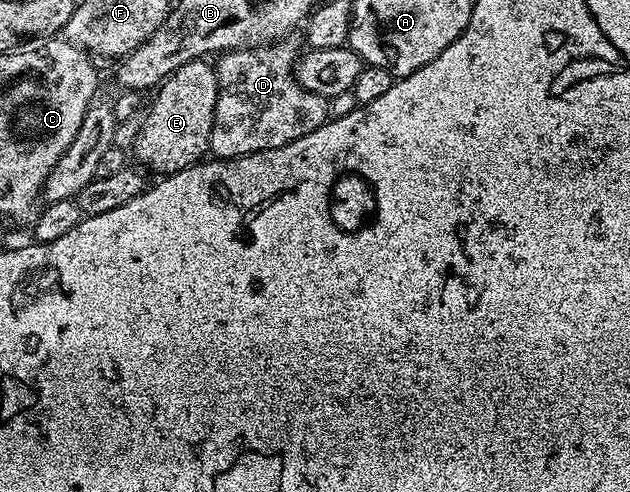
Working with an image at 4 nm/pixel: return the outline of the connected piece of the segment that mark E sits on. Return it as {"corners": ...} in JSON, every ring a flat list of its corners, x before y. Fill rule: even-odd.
{"corners":[[198,60,183,64,156,87,152,95,153,103,150,104,149,111,148,106,144,111,137,139,131,147,131,154,142,162,140,165,146,171,154,170,157,176,173,174,177,170,193,166,209,154,211,124,217,99,217,72,207,63,208,61]]}

